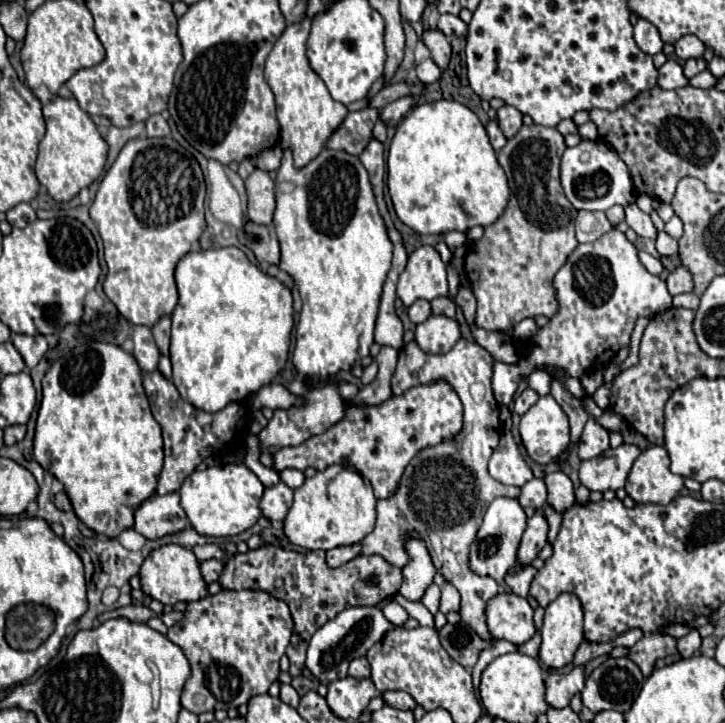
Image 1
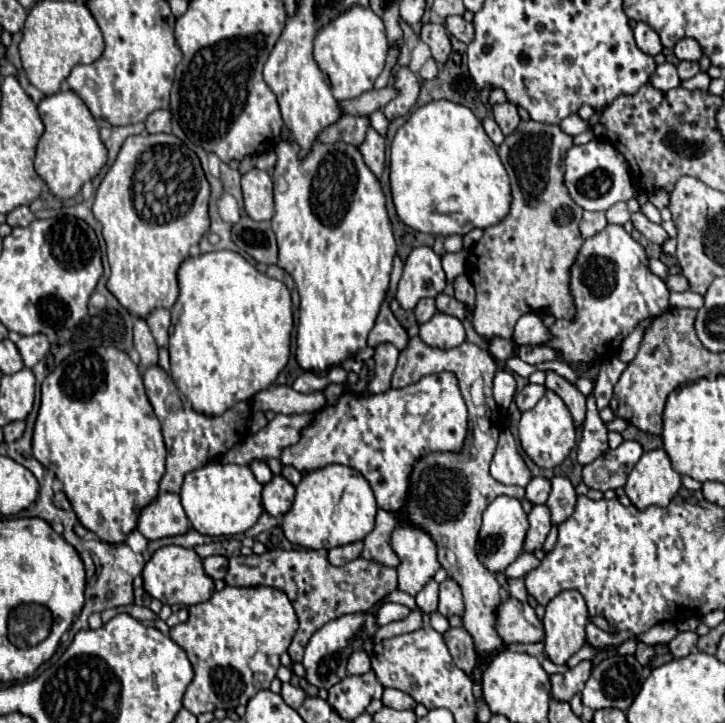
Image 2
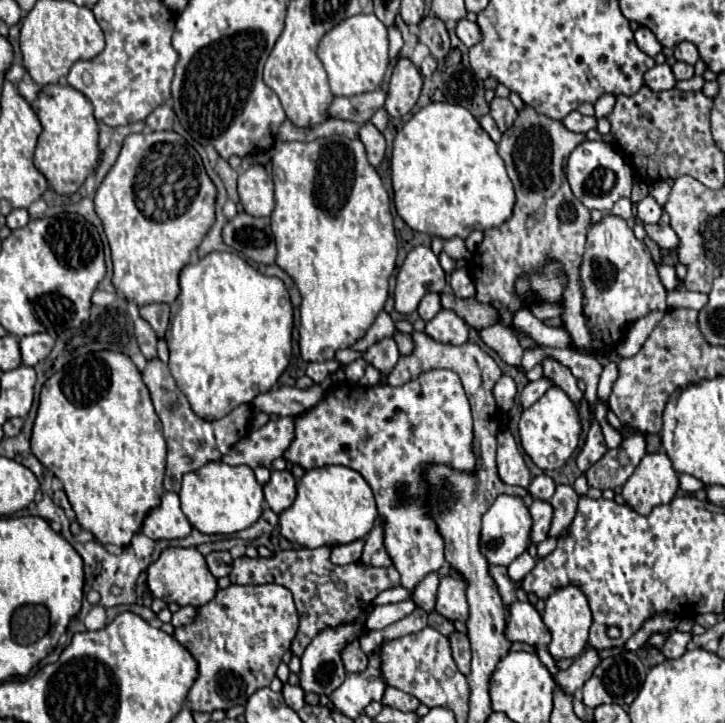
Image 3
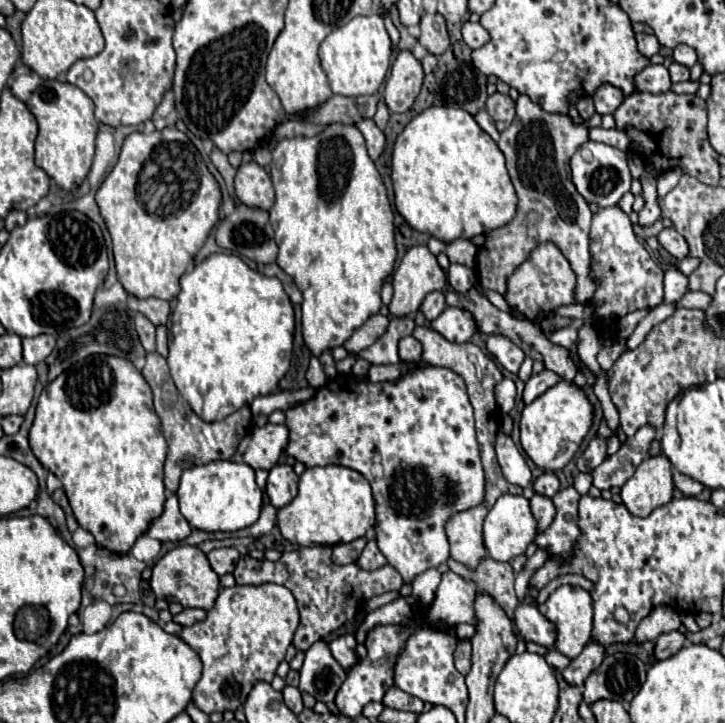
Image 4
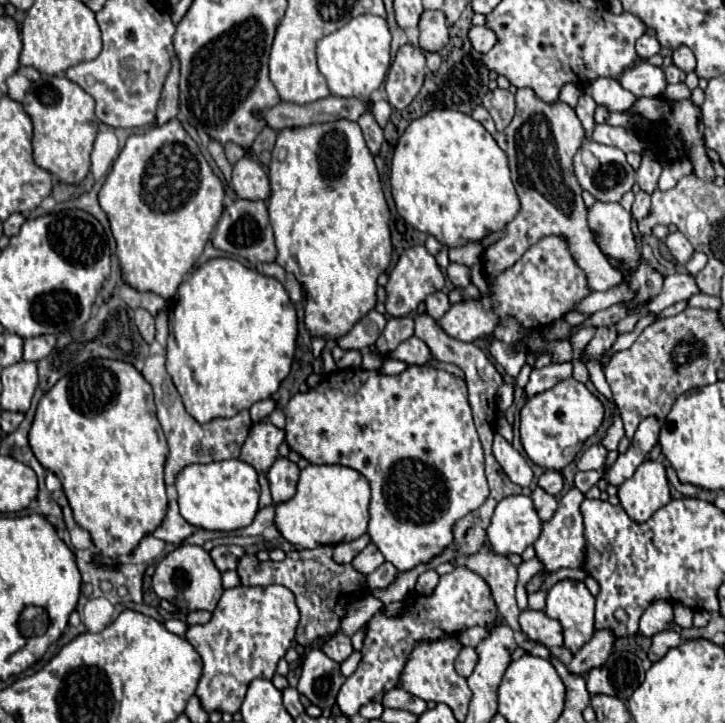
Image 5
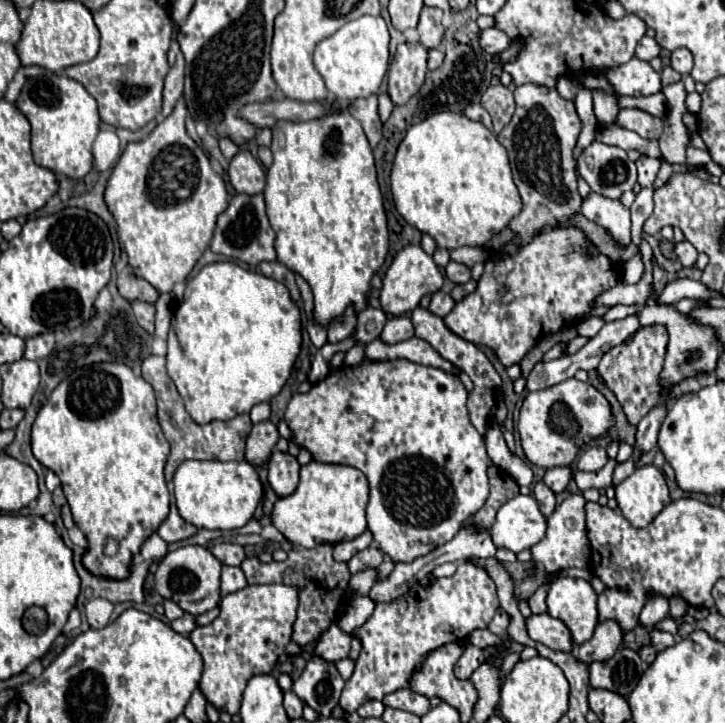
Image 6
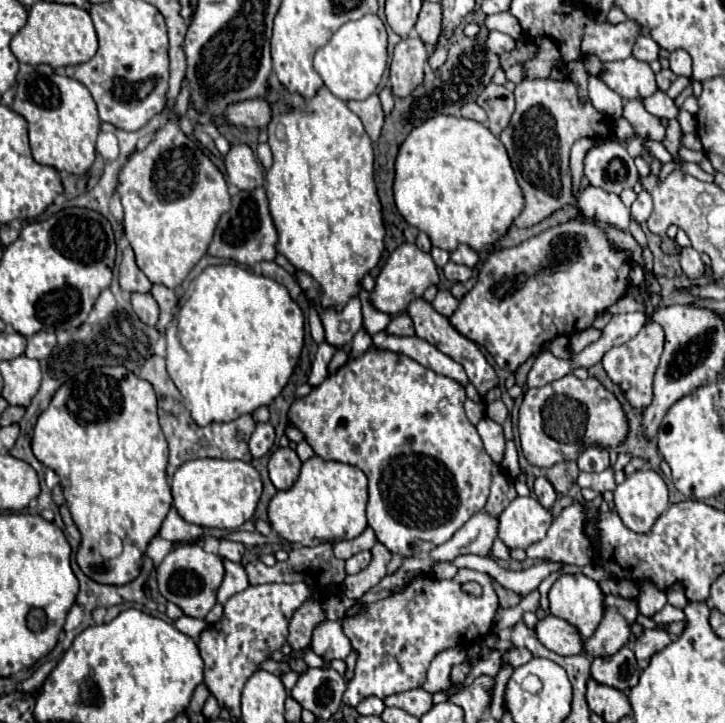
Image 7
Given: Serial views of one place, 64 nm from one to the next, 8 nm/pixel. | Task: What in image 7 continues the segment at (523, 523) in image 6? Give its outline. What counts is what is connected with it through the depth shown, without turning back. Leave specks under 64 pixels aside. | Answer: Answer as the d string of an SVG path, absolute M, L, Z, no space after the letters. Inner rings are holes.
M518 496L498 516L498 538L510 550L526 550L546 536L550 522L550 510L546 510L534 496Z

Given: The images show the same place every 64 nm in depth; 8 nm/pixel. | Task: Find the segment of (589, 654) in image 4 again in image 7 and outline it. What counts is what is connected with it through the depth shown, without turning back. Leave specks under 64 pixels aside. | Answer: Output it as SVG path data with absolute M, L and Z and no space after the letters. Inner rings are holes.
M608 608L596 632L584 640L584 654L590 658L602 658L616 654L622 646L628 644L630 624L616 612L616 608Z

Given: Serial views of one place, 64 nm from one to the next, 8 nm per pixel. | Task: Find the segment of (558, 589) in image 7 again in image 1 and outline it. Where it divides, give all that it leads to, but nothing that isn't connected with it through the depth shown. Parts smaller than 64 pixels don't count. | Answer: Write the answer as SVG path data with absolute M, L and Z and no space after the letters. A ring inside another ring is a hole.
M560 594L546 606L538 660L544 668L564 668L584 640L582 608L576 596Z

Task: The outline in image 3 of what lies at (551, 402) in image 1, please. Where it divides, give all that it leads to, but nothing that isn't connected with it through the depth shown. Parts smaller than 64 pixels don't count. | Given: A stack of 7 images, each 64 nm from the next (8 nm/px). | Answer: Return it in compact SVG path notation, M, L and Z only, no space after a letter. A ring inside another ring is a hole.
M550 388L536 404L522 412L520 418L520 444L524 452L532 458L532 462L542 470L556 470L566 464L572 452L578 446L578 436L582 432L578 412L574 404L560 392L560 388Z

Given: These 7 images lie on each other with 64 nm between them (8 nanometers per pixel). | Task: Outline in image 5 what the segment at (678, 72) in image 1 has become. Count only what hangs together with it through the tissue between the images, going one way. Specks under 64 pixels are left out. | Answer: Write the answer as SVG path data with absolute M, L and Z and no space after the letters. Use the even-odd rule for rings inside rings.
M640 62L636 68L624 72L620 84L634 96L662 96L668 86L664 70L648 62Z

